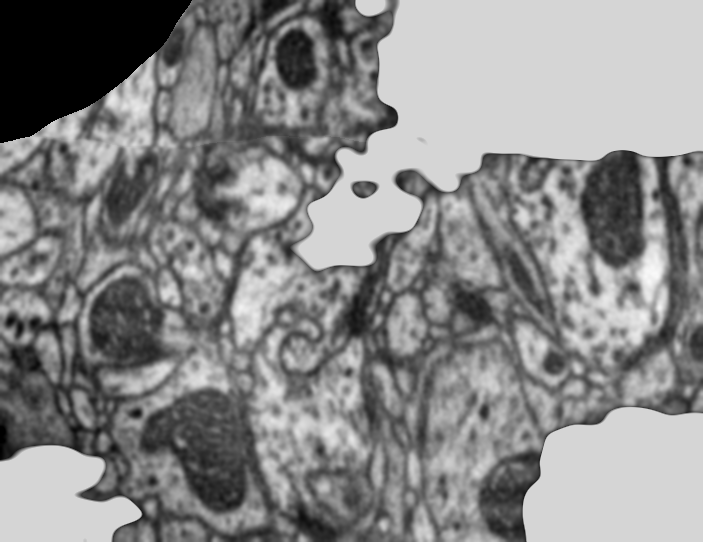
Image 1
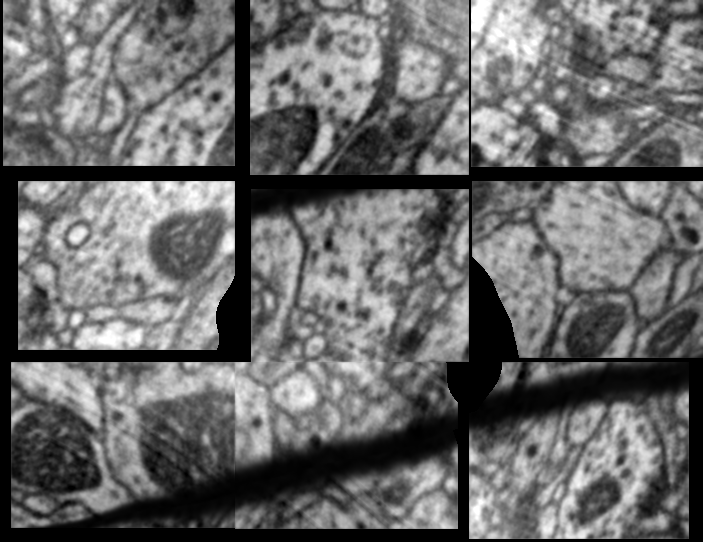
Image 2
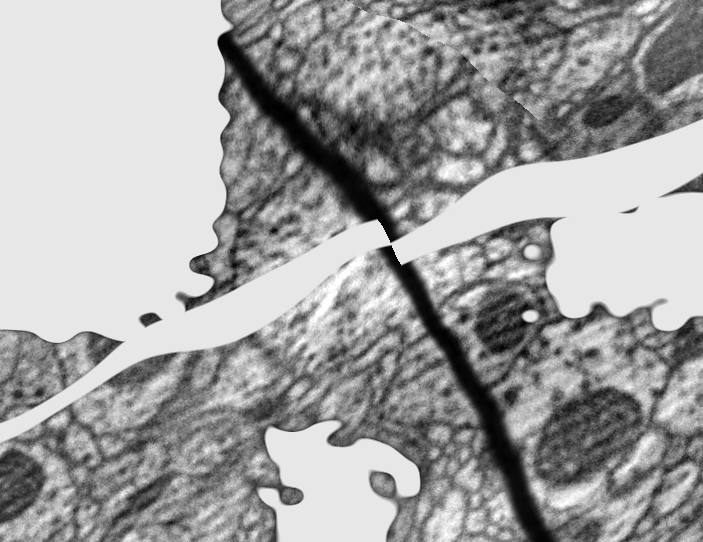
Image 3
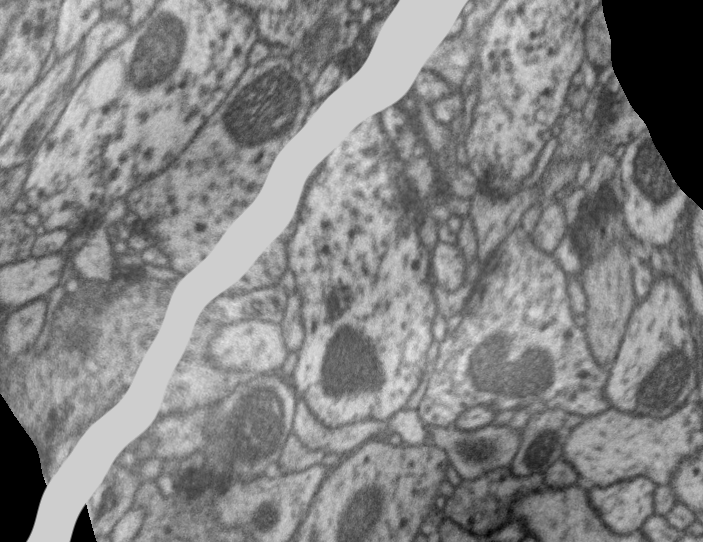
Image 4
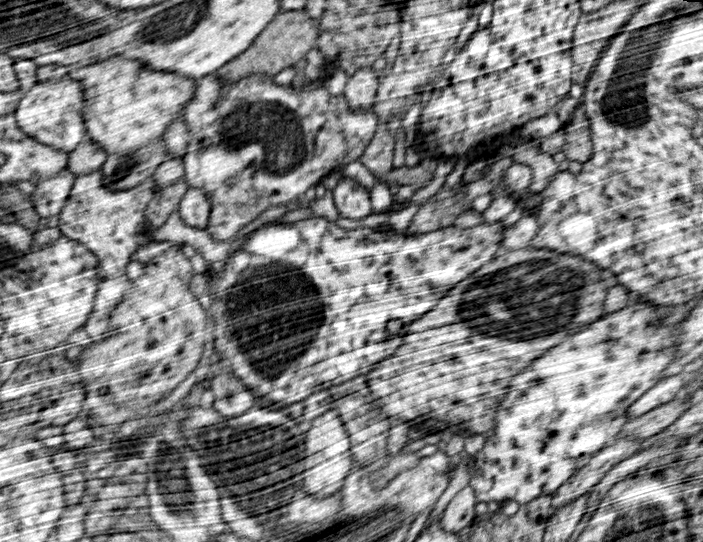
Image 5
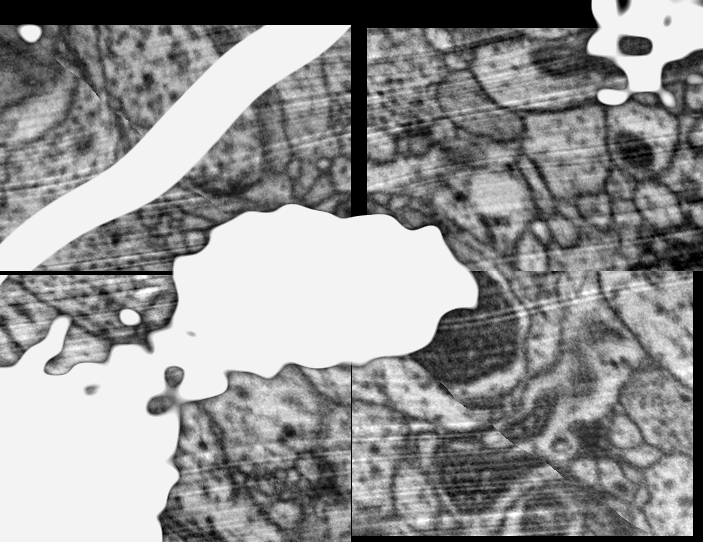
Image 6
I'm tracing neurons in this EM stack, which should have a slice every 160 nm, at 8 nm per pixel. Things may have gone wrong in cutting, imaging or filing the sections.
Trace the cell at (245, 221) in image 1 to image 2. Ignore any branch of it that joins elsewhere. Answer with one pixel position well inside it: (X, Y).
(275, 247)

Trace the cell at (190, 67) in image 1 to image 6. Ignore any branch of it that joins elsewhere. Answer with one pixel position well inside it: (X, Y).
(482, 117)

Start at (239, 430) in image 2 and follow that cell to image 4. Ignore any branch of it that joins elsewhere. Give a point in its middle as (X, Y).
(369, 509)

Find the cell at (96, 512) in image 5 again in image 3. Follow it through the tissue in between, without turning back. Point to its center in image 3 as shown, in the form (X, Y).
(113, 471)

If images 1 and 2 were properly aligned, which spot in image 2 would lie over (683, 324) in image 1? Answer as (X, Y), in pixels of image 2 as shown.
(377, 128)

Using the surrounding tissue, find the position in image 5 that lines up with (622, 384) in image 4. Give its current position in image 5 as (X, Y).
(203, 57)

